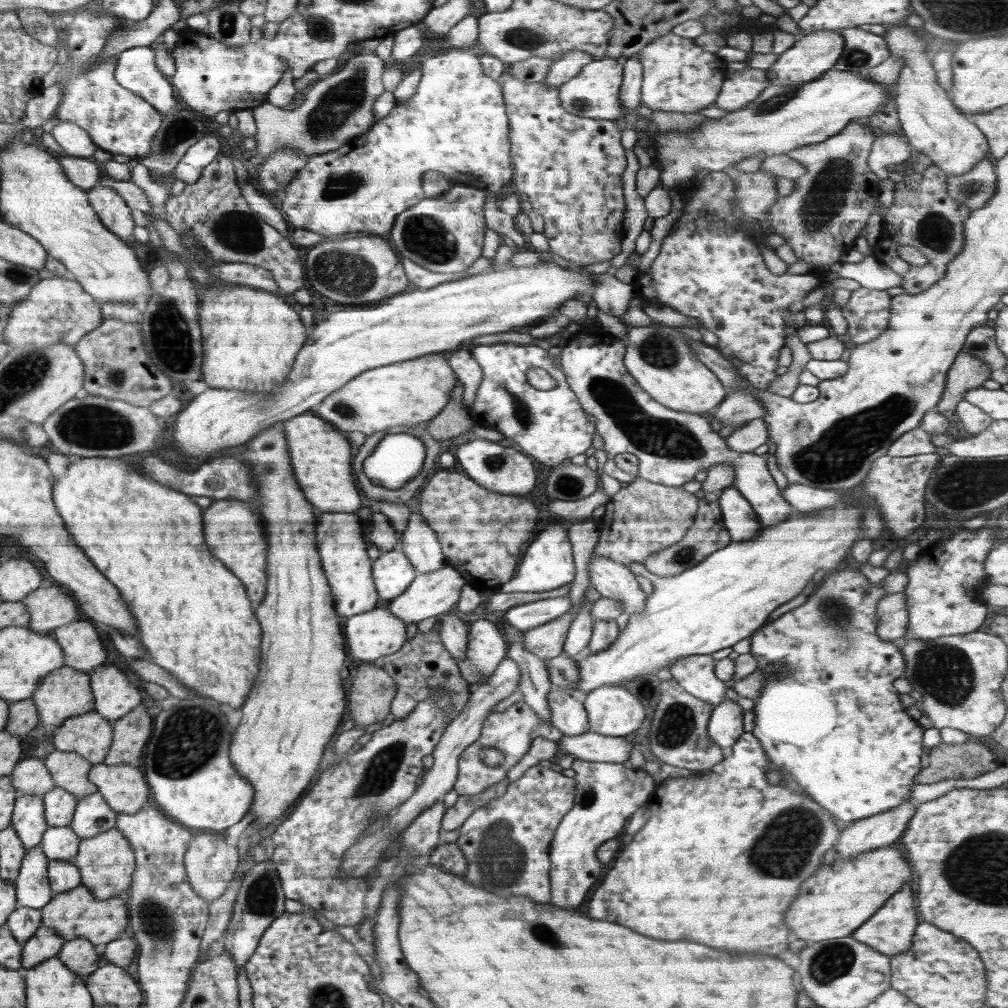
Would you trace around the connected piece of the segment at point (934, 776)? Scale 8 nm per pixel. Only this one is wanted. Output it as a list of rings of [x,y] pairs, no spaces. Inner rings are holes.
[[[973,740],[964,744],[940,742],[925,757],[925,765],[914,776],[914,784],[932,784],[949,778],[976,778],[996,768],[1002,768],[1002,759],[982,743]]]

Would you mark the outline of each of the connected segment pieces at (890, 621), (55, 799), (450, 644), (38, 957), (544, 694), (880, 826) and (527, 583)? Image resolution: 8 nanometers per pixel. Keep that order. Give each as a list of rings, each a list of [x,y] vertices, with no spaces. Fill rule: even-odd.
[[[906,593],[887,594],[878,602],[877,634],[881,640],[902,641],[909,622]]]
[[[55,786],[45,794],[45,818],[50,827],[70,826],[78,800],[74,794]]]
[[[453,610],[446,612],[444,614],[443,621],[438,623],[441,627],[439,636],[442,641],[442,645],[444,646],[444,649],[450,652],[450,655],[453,657],[454,660],[464,661],[466,659],[466,654],[468,651],[469,630],[467,624],[458,617],[456,617],[456,615],[453,614]]]
[[[41,925],[41,928],[38,928],[34,936],[30,937],[23,946],[24,953],[21,962],[22,970],[25,972],[46,959],[56,957],[64,948],[65,942],[64,937],[58,935],[54,927]]]
[[[502,621],[504,635],[508,638],[507,657],[518,664],[520,679],[517,691],[520,692],[524,704],[530,706],[536,716],[546,725],[552,725],[548,696],[554,688],[549,680],[548,671],[542,659],[526,651],[522,645],[523,632],[514,629],[511,624]]]
[[[910,798],[900,806],[848,824],[835,845],[839,857],[854,858],[870,849],[886,847],[886,844],[897,845],[918,805],[918,800]]]
[[[549,520],[547,525],[536,532],[535,540],[526,548],[522,562],[517,566],[512,580],[500,586],[504,593],[542,592],[554,590],[571,583],[575,577],[575,564],[568,532],[556,520]]]

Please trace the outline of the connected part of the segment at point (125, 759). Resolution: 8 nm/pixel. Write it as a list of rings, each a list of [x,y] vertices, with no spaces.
[[[138,708],[116,719],[112,725],[113,744],[110,745],[104,762],[107,766],[134,764],[134,760],[140,758],[146,740],[151,737],[152,716]]]

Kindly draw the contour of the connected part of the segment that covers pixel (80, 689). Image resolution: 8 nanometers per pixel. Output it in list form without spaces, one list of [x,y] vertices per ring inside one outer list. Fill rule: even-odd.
[[[62,666],[61,669],[53,670],[49,676],[42,681],[36,693],[31,699],[36,704],[39,724],[42,725],[46,735],[53,736],[56,729],[70,717],[80,716],[94,710],[96,705],[95,695],[92,690],[92,678],[88,671],[78,671],[78,669]]]

